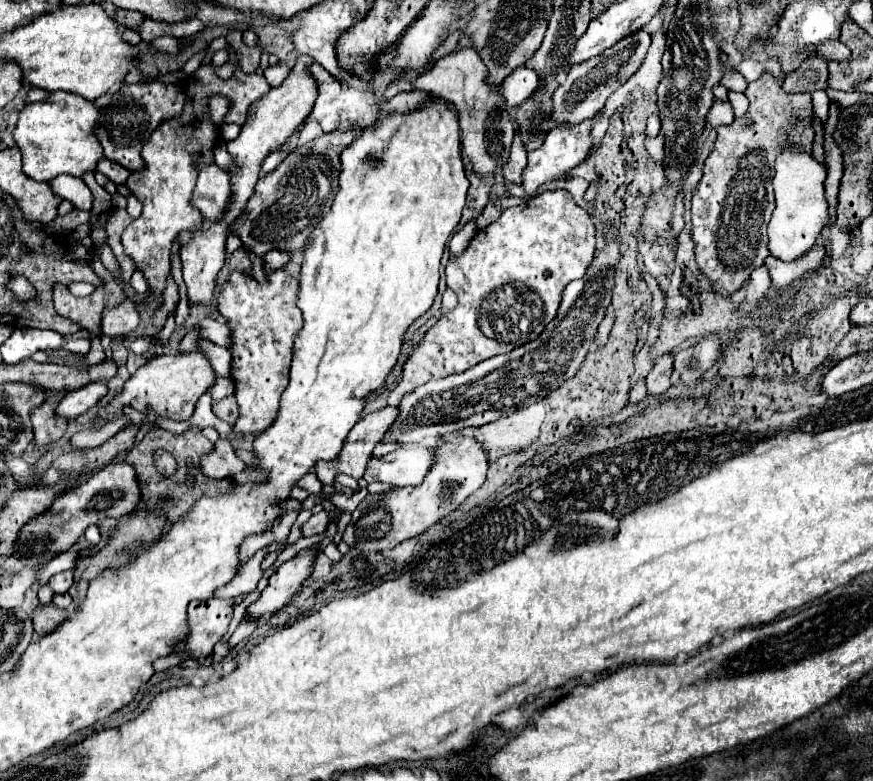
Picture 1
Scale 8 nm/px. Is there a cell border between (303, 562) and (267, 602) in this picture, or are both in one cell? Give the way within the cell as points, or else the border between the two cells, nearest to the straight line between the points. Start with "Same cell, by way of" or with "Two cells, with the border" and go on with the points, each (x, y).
Same cell, by way of (271, 600)

